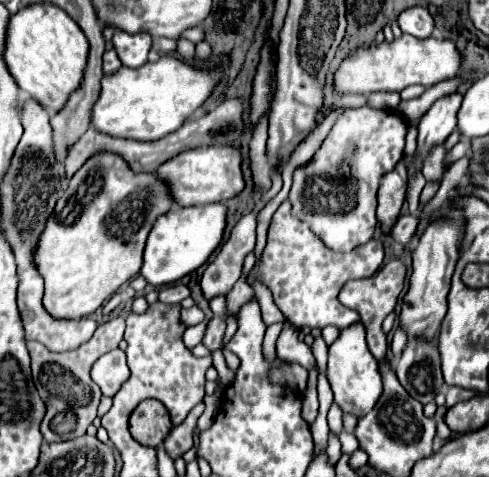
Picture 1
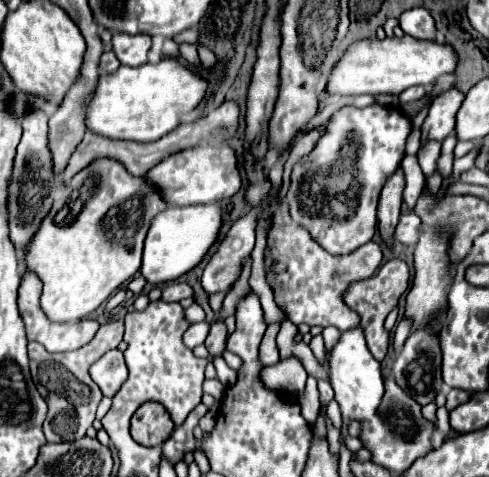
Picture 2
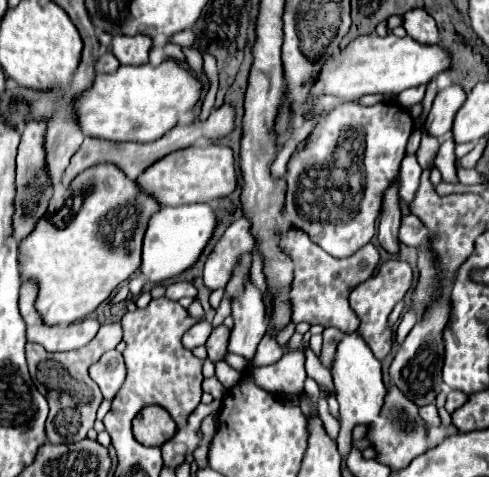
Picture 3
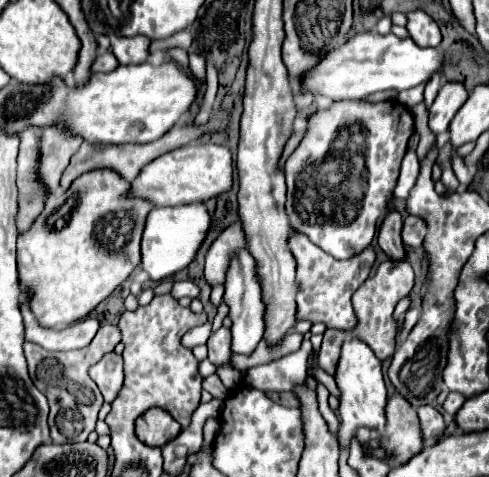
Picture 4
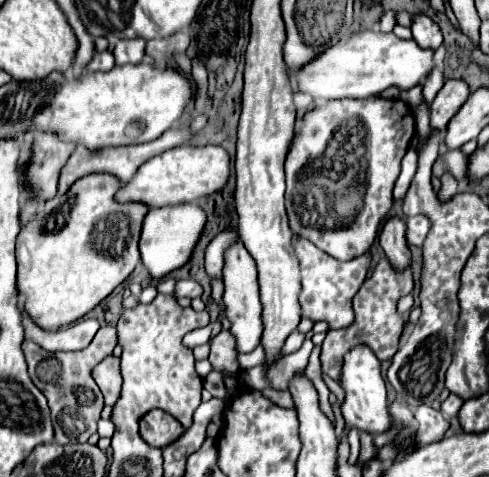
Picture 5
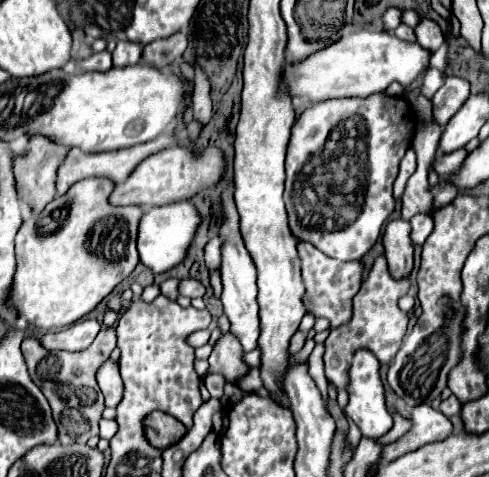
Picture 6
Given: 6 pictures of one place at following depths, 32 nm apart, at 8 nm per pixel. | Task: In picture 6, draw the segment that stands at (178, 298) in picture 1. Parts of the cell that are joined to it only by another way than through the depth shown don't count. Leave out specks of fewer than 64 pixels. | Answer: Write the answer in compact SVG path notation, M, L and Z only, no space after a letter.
M182 280L180 282L180 294L188 296L188 298L202 298L206 294L206 286L200 280Z

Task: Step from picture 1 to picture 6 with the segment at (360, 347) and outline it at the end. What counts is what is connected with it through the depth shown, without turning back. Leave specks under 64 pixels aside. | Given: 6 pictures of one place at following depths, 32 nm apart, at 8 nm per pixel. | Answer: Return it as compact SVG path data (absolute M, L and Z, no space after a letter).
M368 350L356 352L356 356L352 358L352 366L350 366L350 384L348 384L350 402L346 406L348 416L358 424L362 436L372 438L372 440L378 440L380 436L384 436L392 428L392 416L384 404L384 388L382 388L378 368L380 368L378 360L372 358Z

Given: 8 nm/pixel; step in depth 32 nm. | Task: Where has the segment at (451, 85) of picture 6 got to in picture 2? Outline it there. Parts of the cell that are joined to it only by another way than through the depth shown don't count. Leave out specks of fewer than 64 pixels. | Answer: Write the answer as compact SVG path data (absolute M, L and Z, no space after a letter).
M456 86L438 94L422 124L422 140L426 138L444 140L454 130L456 112L462 106L462 102L464 102L464 94Z

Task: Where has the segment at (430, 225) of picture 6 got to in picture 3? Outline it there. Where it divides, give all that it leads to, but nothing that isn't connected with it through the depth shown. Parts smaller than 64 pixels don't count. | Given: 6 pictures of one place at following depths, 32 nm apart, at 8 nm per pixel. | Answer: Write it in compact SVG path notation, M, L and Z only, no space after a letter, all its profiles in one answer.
M408 214L406 218L402 218L402 226L400 226L400 242L406 246L414 246L418 248L422 244L422 240L426 238L428 230L426 226L420 222L418 216Z

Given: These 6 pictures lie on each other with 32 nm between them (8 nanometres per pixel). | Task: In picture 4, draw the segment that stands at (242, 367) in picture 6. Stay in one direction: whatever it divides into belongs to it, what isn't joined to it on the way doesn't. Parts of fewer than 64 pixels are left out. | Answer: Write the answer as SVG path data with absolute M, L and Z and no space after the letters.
M220 328L214 332L208 340L208 360L218 368L218 366L230 366L232 360L232 336L228 328Z

